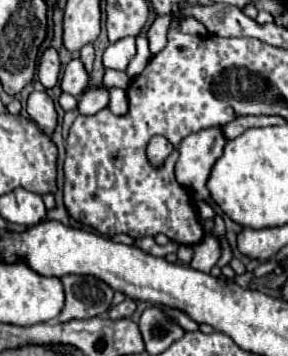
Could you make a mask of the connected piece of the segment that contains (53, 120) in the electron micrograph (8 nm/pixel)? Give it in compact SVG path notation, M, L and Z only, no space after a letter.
M34 91L30 97L28 97L28 105L26 105L26 111L30 115L30 119L36 123L36 127L52 137L56 125L58 125L58 113L56 113L56 107L54 107L54 101L48 97L48 93L38 93Z

